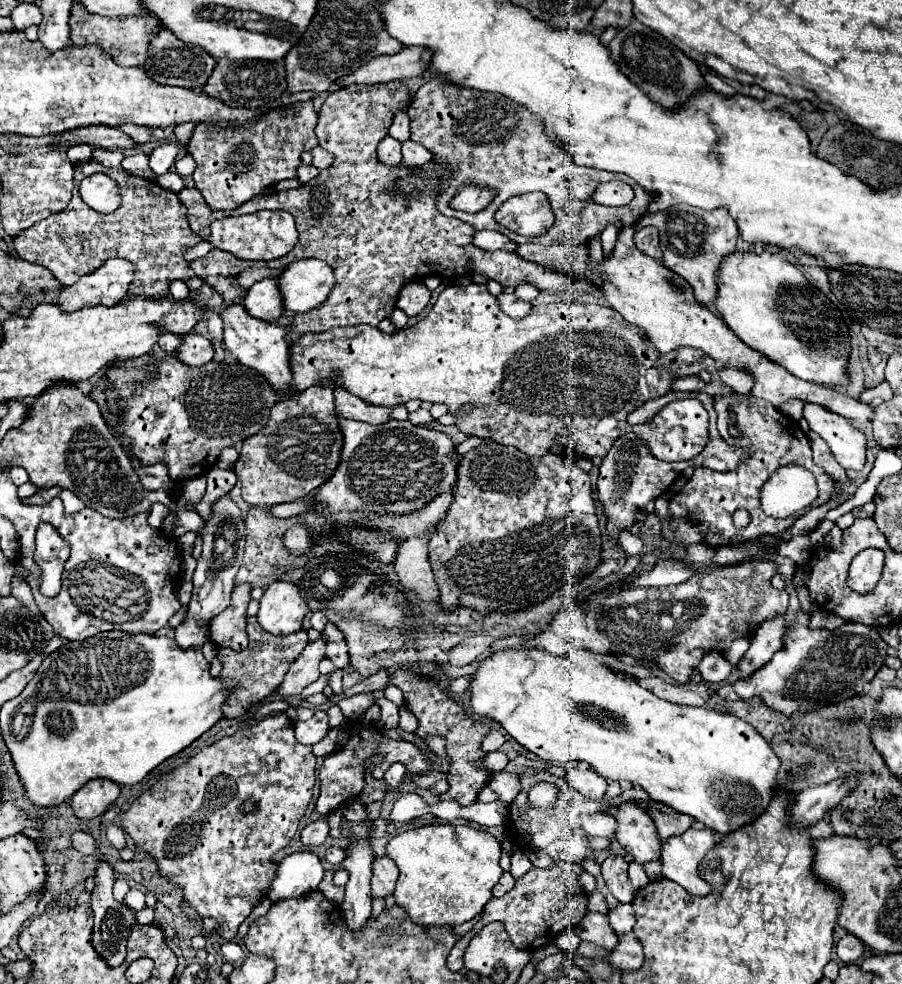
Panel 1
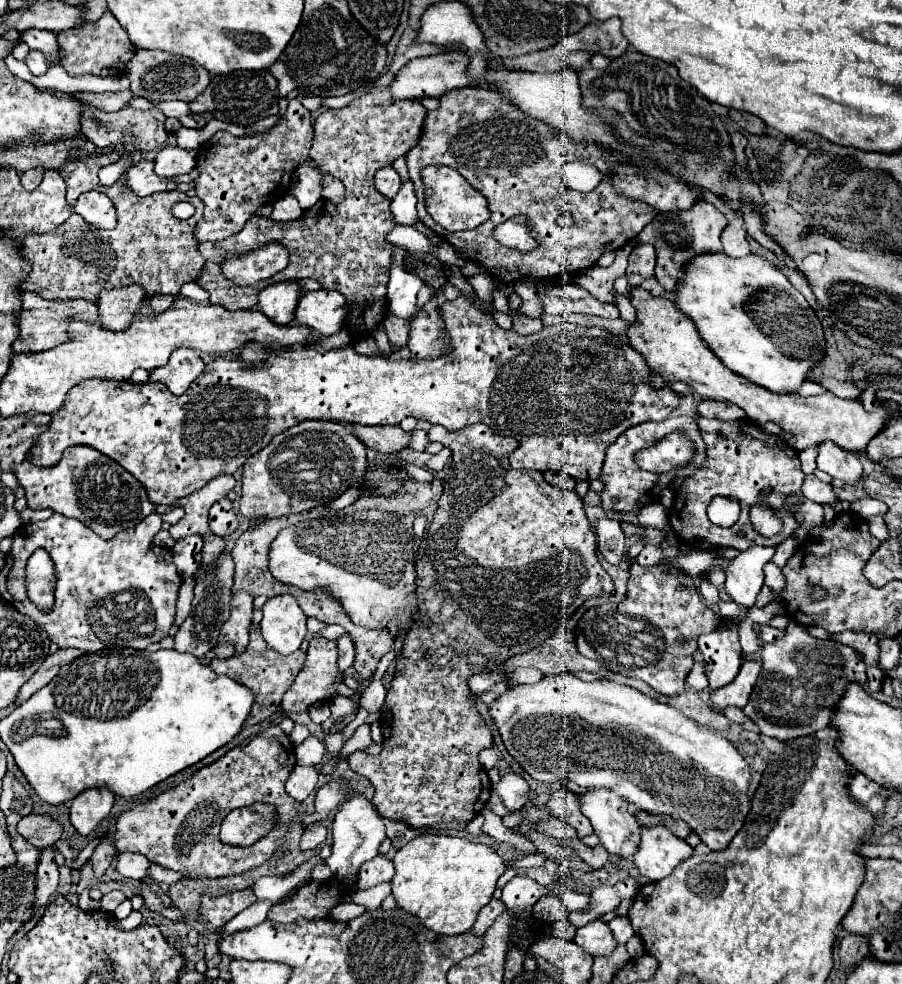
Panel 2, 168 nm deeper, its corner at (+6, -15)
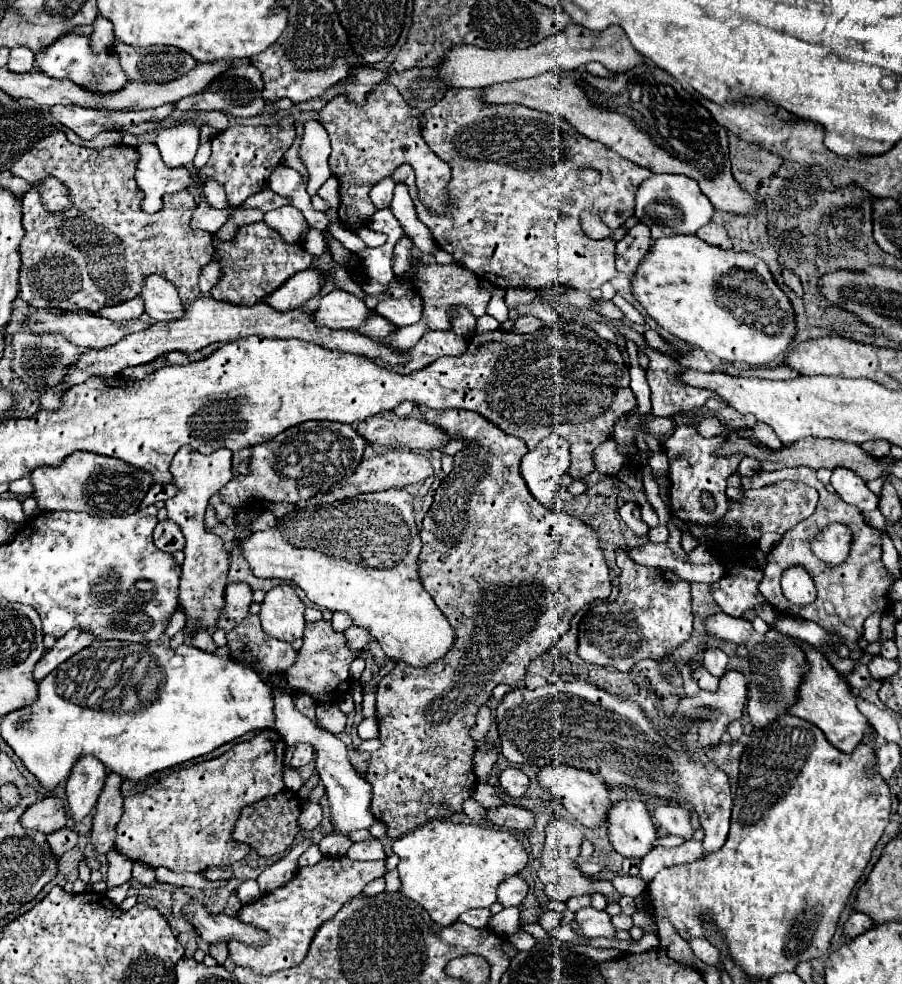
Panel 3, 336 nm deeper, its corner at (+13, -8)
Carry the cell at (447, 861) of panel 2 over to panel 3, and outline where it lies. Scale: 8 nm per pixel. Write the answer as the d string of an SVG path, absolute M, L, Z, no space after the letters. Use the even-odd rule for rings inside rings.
M432 820L406 836L400 836L392 844L392 852L400 858L398 874L400 874L400 892L418 902L430 918L440 926L450 926L458 922L458 916L472 908L488 908L496 902L496 888L498 884L512 874L518 874L526 862L528 854L524 852L522 842L516 834L496 828L486 828L478 824L454 824L450 820Z

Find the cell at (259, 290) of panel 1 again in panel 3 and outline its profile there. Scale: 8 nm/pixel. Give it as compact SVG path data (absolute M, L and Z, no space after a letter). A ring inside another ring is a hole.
M314 268L302 270L294 278L288 278L280 288L276 288L272 296L266 296L264 302L280 312L294 310L304 302L308 302L312 296L316 296L322 286L324 286L324 278L318 270Z

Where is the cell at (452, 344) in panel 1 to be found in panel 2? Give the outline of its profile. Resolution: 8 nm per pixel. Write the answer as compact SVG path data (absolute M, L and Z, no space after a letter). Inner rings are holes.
M457 297L455 301L443 303L441 313L443 313L443 319L445 319L445 333L451 339L451 353L443 355L441 359L433 359L433 361L425 359L425 361L415 363L411 359L393 361L393 359L387 359L387 357L365 357L365 355L359 355L353 347L331 349L331 351L321 351L321 353L317 349L311 349L311 347L291 349L291 351L285 351L285 353L271 353L261 365L247 365L247 363L241 363L241 359L217 357L211 363L207 363L207 369L197 377L197 381L181 397L175 397L163 383L135 385L131 381L103 381L103 379L81 381L77 387L73 387L73 391L69 391L67 405L53 413L51 427L39 435L39 439L31 447L29 459L31 459L31 463L35 463L39 467L53 467L53 465L59 463L59 459L61 459L61 455L67 447L71 447L71 445L89 445L89 447L105 453L113 461L117 461L129 473L133 473L145 485L145 489L149 491L149 499L155 505L157 503L171 505L177 499L187 497L193 491L201 489L205 483L209 483L209 479L213 479L217 475L223 475L223 473L235 473L239 467L243 467L247 457L261 451L277 433L283 433L283 431L287 431L289 427L293 427L301 421L317 419L317 421L337 421L337 423L357 423L357 425L399 425L405 417L417 417L417 419L425 419L429 423L443 425L447 431L459 431L465 425L485 423L495 433L509 435L509 437L515 437L519 441L519 449L509 457L513 469L535 469L535 471L557 469L557 471L569 473L575 481L593 481L593 479L599 479L599 475L601 475L605 449L623 431L627 431L635 423L665 419L671 413L671 409L675 409L681 401L681 397L677 393L673 393L671 389L653 389L649 385L649 371L647 371L647 365L645 365L643 357L625 339L619 339L619 337L615 337L615 335L611 335L611 333L607 333L599 327L583 329L583 327L573 325L573 323L559 323L559 325L553 325L553 327L543 327L539 333L533 333L529 337L523 337L523 335L517 335L513 329L503 331L491 315L485 315L483 311L473 307L465 297Z

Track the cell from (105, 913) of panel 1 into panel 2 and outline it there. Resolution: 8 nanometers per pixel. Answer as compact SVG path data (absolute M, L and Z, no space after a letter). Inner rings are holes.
M103 837L101 843L95 847L95 851L91 855L91 863L93 863L95 875L103 875L107 871L107 867L111 865L115 853L117 853L117 849L115 849L113 841L109 841L107 837Z

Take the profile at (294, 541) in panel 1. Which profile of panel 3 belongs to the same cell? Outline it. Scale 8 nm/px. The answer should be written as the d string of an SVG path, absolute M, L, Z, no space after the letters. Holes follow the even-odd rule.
M392 488L294 508L282 516L274 528L246 536L242 550L254 576L290 580L300 586L314 604L332 612L346 612L356 626L366 628L380 642L384 654L392 660L402 660L410 666L428 666L442 658L454 644L452 626L418 580L420 536L412 512L412 496L406 490ZM340 592L354 604L340 604Z

